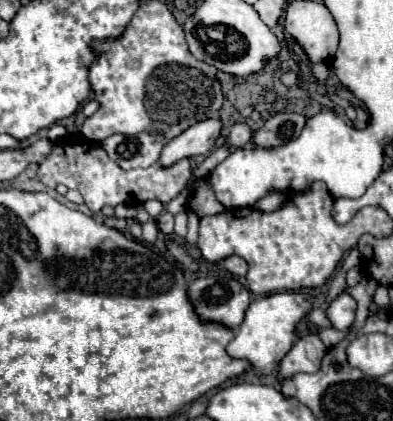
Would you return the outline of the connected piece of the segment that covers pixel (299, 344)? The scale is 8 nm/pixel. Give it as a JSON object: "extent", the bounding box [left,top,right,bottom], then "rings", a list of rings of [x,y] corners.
{"extent":[278,333,326,381],"rings":[[[316,333],[306,335],[294,343],[288,355],[280,361],[278,381],[292,379],[296,373],[316,373],[320,369],[322,357],[326,355],[326,345]]]}

